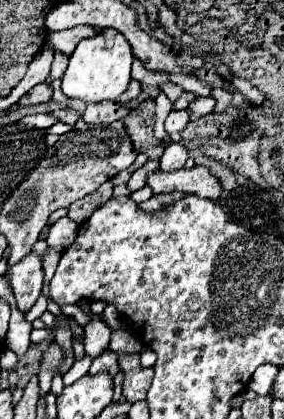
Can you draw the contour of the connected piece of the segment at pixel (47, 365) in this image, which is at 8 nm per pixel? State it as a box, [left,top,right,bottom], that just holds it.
[40,344,62,396]

